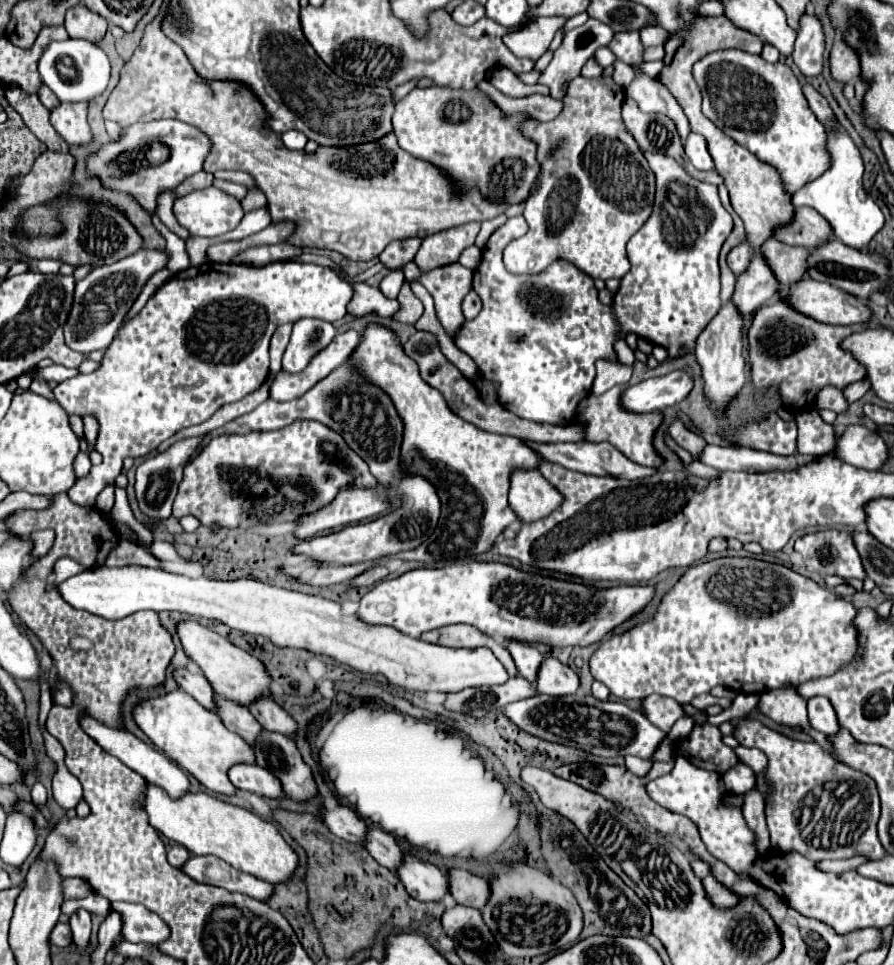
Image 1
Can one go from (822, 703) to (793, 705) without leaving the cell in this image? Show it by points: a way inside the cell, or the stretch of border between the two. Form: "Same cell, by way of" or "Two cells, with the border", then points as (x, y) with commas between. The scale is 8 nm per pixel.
Two cells, with the border (807, 701), (809, 724), (815, 730), (823, 732), (823, 734), (826, 734), (829, 737)

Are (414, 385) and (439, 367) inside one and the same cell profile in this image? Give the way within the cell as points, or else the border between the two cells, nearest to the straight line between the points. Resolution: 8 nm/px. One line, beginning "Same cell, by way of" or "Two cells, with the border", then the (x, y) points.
Two cells, with the border (403, 342), (404, 351), (418, 364), (423, 380), (429, 386), (441, 391), (448, 407), (457, 416), (486, 432)

